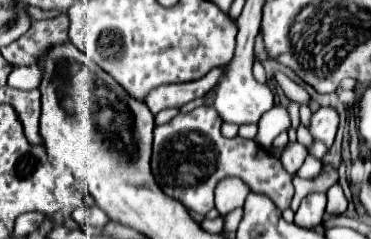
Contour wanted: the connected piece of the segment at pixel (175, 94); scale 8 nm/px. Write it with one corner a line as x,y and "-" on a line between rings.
212,69
208,75
204,75
198,81
156,87
154,91
150,91
150,95
146,95
144,101
154,115
168,107
182,107
188,101
206,95
214,87
214,83
218,83
218,75
220,75
220,69

